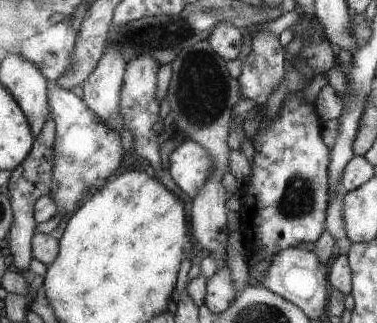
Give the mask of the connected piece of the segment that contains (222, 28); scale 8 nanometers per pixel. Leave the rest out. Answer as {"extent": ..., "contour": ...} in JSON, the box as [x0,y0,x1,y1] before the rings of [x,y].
{"extent":[206,22,243,60],"contour":[[[220,22],[220,24],[212,26],[206,40],[222,60],[234,60],[238,56],[242,45],[243,34],[241,33],[242,30],[232,26],[232,24]]]}

